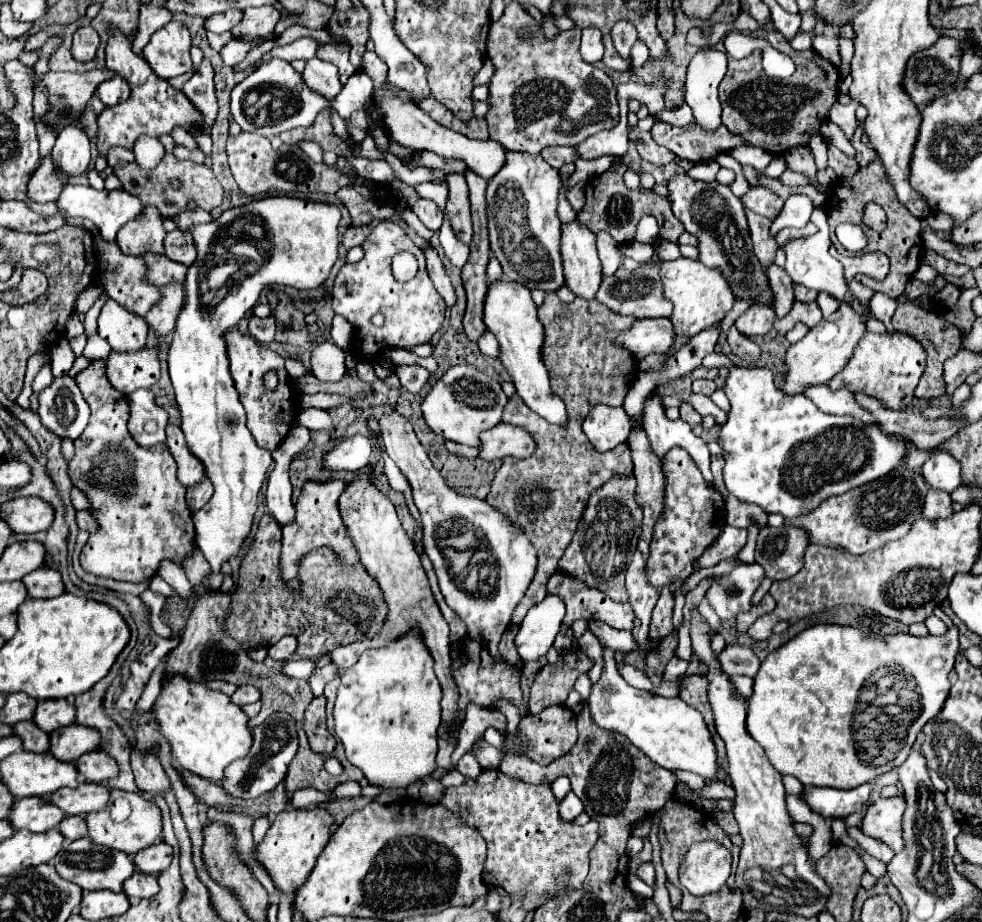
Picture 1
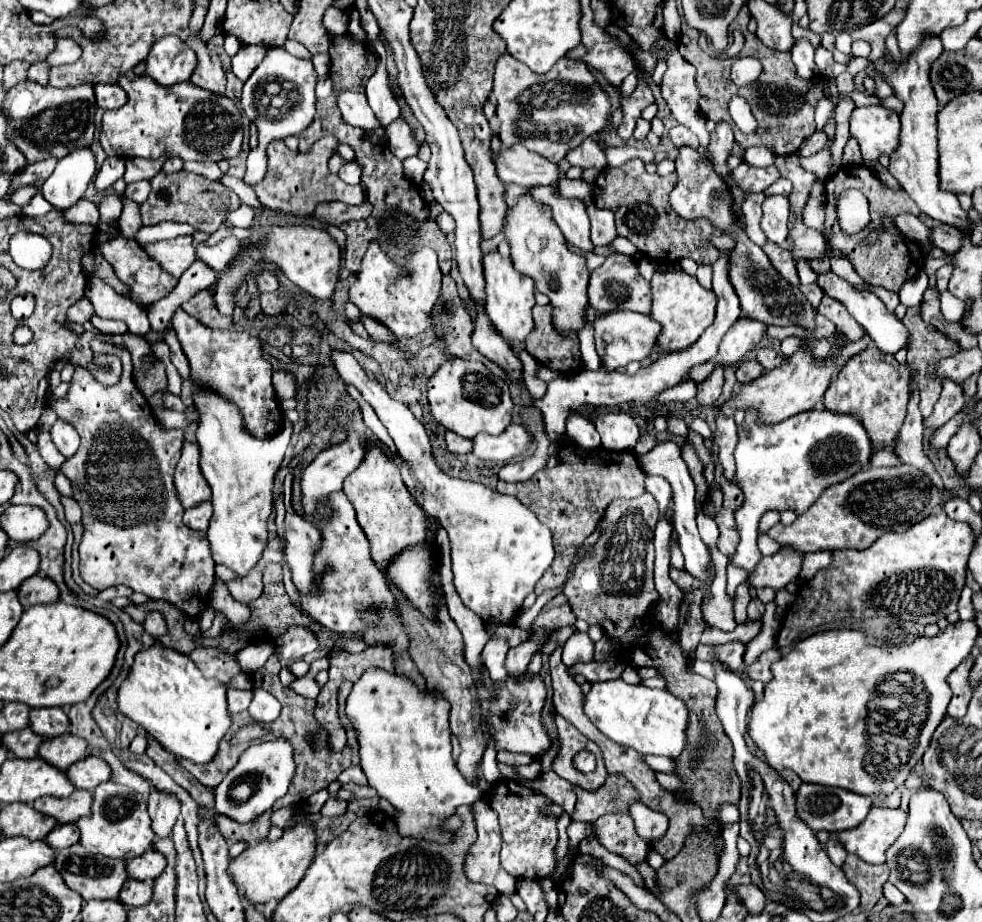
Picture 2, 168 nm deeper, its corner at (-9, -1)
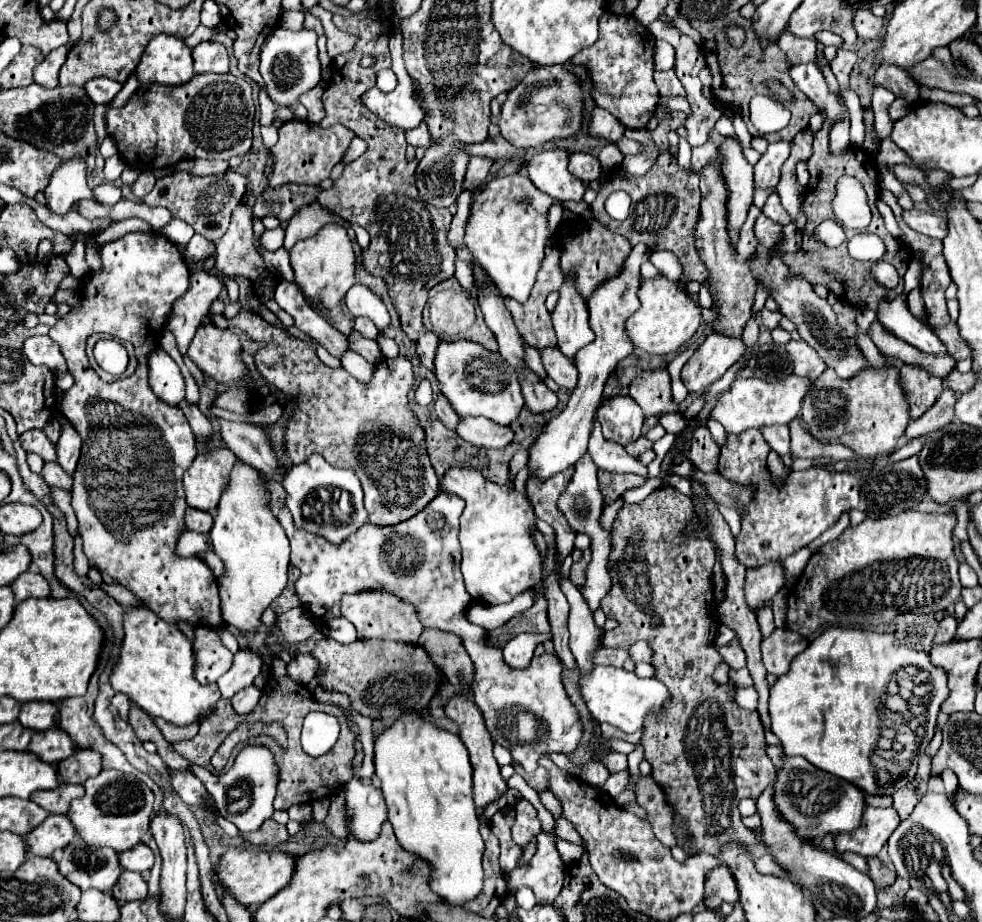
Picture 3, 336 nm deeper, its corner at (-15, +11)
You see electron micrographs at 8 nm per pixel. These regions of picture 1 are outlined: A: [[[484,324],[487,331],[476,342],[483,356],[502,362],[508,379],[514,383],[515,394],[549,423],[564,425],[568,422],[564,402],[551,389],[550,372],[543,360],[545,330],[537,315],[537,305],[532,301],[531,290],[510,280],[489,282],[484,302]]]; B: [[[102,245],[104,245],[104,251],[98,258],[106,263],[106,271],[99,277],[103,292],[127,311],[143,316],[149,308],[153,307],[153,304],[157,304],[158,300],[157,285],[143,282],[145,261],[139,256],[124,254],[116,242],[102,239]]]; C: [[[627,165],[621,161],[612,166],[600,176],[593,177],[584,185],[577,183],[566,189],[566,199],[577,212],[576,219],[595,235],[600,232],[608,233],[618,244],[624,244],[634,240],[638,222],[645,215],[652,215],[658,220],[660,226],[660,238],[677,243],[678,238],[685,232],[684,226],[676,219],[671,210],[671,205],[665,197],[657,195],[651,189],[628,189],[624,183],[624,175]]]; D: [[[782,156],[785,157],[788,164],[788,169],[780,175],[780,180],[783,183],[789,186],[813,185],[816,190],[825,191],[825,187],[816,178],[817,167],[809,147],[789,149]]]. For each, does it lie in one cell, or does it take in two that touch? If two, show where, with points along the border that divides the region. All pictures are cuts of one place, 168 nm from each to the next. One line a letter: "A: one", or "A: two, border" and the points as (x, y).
A: two, border (487, 330), (493, 334), (498, 343), (499, 353), (496, 360)
B: one
C: two, border (584, 185), (582, 187), (584, 204), (576, 211)
D: two, border (788, 169), (801, 173), (808, 180), (809, 184)

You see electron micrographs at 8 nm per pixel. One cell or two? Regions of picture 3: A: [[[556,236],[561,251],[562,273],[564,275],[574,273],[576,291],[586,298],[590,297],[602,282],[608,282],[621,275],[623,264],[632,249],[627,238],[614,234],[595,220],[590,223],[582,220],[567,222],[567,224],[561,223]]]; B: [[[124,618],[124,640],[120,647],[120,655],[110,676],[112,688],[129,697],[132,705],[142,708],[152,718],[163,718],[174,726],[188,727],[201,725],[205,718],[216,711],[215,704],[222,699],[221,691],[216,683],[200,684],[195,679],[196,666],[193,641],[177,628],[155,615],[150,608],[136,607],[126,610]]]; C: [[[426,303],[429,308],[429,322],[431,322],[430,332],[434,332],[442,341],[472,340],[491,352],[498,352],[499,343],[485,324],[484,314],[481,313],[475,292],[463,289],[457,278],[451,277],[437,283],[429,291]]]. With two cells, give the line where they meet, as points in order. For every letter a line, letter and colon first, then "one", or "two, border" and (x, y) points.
A: one
B: one
C: one

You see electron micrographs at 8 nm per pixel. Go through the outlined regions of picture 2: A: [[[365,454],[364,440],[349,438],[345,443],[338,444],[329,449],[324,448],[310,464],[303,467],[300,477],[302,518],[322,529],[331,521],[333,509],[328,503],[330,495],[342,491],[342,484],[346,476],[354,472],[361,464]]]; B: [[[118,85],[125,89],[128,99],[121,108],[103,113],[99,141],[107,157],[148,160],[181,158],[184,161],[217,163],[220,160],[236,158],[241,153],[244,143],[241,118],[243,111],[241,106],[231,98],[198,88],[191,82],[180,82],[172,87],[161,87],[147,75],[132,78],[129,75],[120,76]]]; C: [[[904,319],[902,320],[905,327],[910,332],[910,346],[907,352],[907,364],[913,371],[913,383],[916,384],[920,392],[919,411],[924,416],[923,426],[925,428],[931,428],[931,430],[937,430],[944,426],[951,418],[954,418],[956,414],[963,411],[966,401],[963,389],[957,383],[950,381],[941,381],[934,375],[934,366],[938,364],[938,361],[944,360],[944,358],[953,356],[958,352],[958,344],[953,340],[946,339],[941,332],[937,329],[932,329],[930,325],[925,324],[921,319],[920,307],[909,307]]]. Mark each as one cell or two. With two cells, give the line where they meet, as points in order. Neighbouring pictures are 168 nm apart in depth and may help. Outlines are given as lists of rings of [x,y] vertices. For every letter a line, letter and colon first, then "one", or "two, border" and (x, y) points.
A: one
B: one
C: two, border (942, 381), (941, 391), (932, 412), (924, 417)

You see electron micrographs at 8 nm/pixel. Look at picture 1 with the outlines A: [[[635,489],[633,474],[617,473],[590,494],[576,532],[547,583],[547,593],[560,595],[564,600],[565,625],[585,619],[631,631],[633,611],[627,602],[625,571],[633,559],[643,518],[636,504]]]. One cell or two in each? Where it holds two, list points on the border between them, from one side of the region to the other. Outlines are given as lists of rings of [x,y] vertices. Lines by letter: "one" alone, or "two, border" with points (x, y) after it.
A: two, border (557, 570), (561, 569), (583, 580), (589, 586), (599, 588), (613, 600), (626, 602)

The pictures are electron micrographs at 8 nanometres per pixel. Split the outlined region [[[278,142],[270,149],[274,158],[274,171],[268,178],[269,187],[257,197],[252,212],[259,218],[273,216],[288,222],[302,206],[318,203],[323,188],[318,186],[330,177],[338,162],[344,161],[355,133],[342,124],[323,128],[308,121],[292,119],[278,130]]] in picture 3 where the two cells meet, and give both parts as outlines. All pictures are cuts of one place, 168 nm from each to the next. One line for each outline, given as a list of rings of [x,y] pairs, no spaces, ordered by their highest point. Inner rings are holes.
[[[299,119],[286,121],[278,131],[279,141],[270,149],[274,158],[274,171],[268,178],[268,185],[271,188],[279,188],[290,183],[318,186],[330,177],[332,169],[338,162],[345,160],[349,145],[355,137],[355,133],[342,124],[323,128]]]
[[[290,183],[279,188],[268,187],[257,197],[252,212],[261,219],[270,215],[280,222],[288,222],[302,206],[318,203],[322,192],[323,188],[310,184]]]

